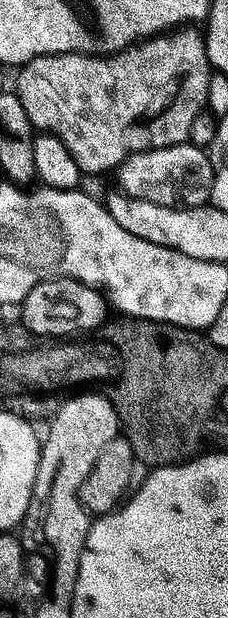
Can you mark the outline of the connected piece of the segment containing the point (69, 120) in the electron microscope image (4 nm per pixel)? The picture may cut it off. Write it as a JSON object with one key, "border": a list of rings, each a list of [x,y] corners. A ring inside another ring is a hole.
{"border":[[[194,27],[183,28],[173,35],[143,40],[113,57],[86,57],[83,53],[38,57],[21,66],[19,73],[22,74],[18,77],[16,92],[35,130],[57,135],[64,147],[72,151],[72,159],[78,161],[86,175],[117,170],[127,157],[135,157],[138,153],[187,144],[192,125],[207,112],[210,104],[212,70],[206,39]],[[82,149],[86,153],[102,153],[102,157],[84,157]]]}

